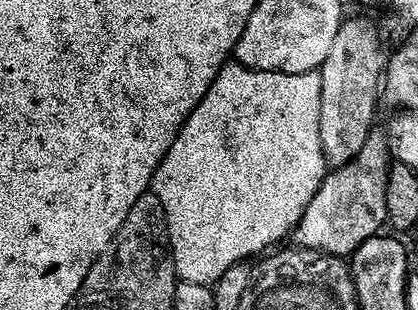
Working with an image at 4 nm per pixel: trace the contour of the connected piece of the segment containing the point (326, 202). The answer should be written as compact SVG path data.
M385 133L370 135L368 144L358 156L346 166L339 166L327 173L316 200L308 204L308 212L300 220L292 235L295 247L318 250L321 254L332 254L336 258L349 259L368 240L383 233L382 225L388 219L388 176L392 165L390 144Z

